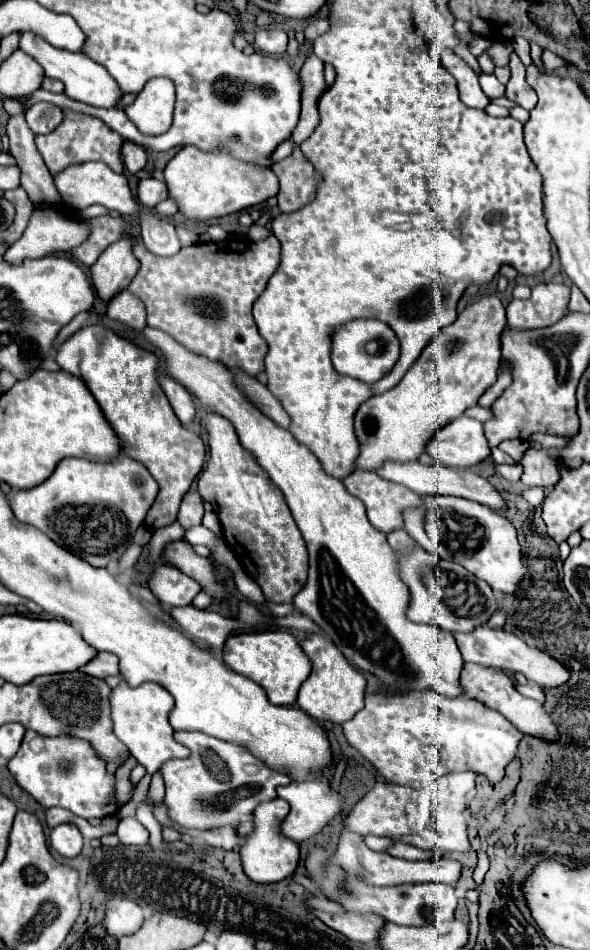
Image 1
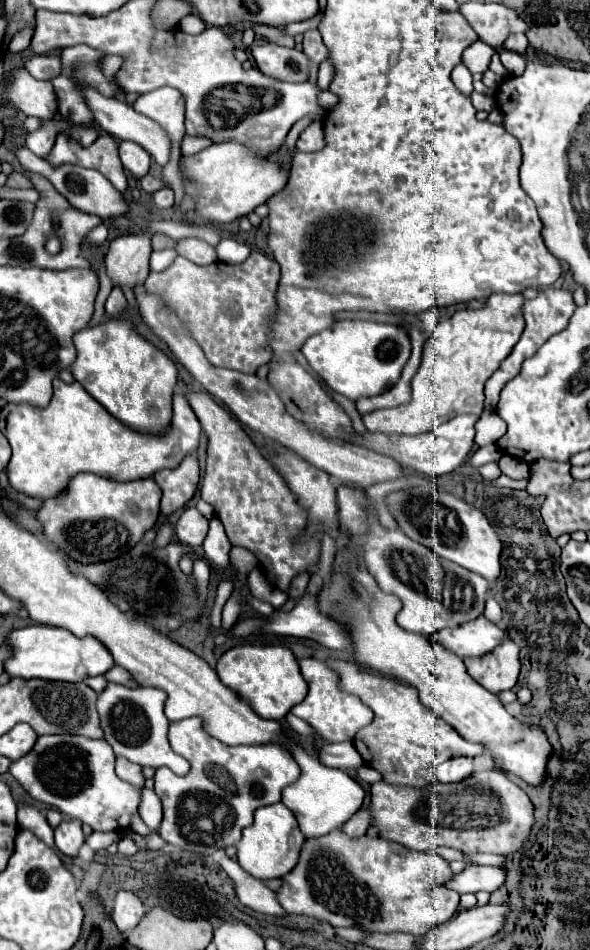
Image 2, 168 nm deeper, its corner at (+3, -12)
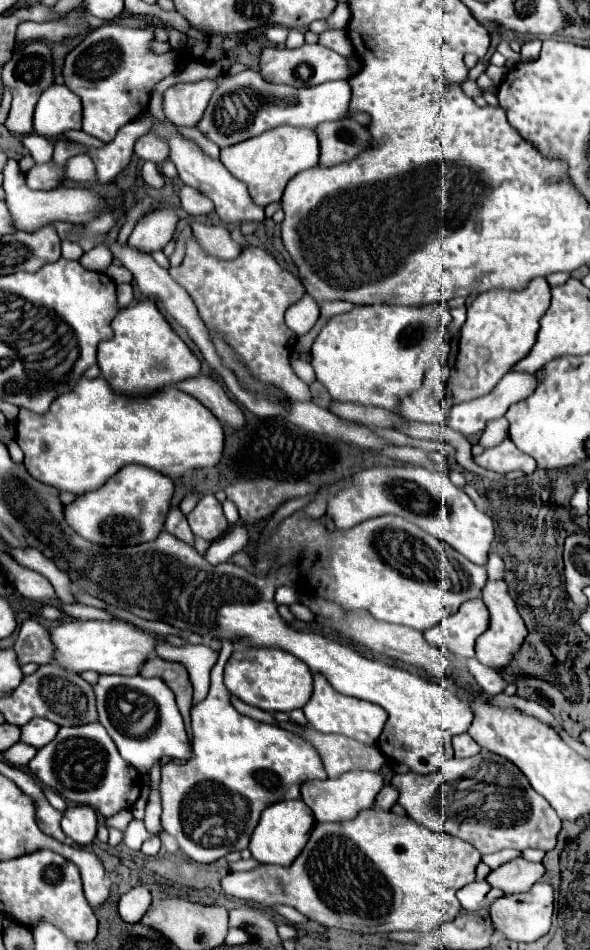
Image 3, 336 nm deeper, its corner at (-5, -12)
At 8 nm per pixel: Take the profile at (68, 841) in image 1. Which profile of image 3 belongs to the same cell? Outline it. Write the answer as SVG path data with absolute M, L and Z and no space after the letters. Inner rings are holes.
M70 805L62 817L62 831L66 837L82 847L90 845L96 837L98 815L90 805Z

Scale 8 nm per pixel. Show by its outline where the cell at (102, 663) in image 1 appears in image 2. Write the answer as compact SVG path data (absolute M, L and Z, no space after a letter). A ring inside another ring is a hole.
M114 665L104 677L106 677L106 681L110 681L110 683L120 683L120 685L124 683L124 685L128 685L128 687L134 687L134 685L136 685L136 683L132 681L132 677L130 677L122 667L118 667L118 665Z

